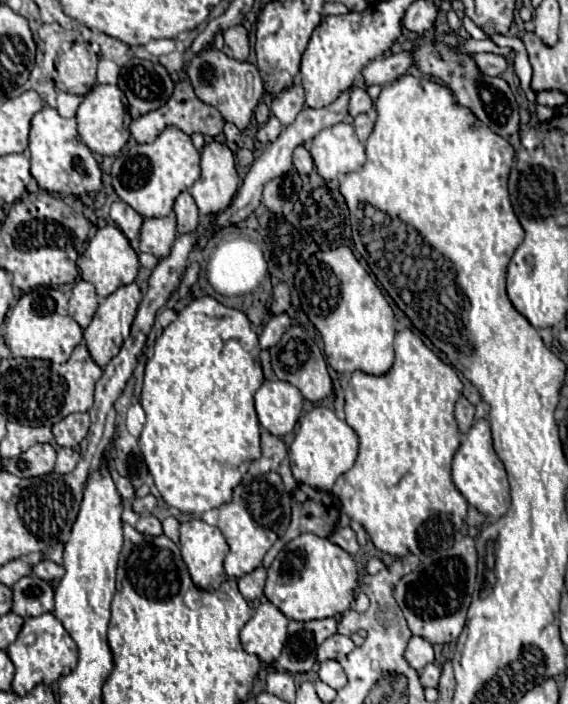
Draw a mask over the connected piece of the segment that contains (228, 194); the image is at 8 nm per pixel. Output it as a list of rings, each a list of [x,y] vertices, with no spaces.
[[[211,141],[201,151],[201,177],[189,189],[201,217],[215,215],[231,205],[239,187],[235,157],[231,149],[219,141]]]

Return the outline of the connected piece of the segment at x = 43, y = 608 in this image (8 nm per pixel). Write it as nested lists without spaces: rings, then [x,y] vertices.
[[[27,575],[13,585],[13,613],[23,619],[53,611],[53,589],[47,581]]]

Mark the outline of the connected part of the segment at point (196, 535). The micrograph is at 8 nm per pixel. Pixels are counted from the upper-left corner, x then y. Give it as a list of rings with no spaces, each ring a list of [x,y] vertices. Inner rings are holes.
[[[203,519],[181,523],[181,557],[199,589],[215,591],[223,583],[223,559],[229,551],[221,531]]]

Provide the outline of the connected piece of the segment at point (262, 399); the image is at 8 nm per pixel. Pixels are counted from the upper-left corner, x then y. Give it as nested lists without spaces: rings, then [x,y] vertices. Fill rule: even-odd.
[[[263,381],[255,393],[255,409],[261,427],[273,435],[287,435],[303,409],[303,395],[287,381]]]

